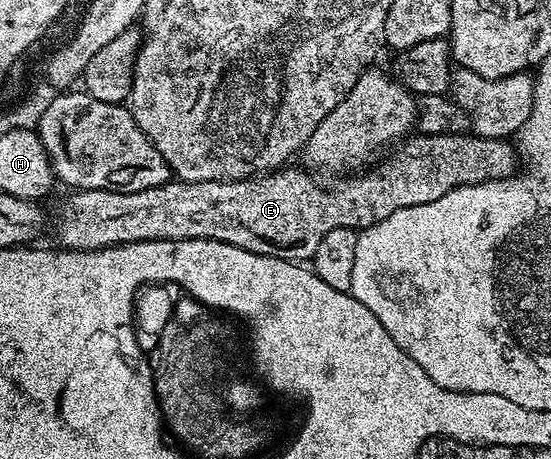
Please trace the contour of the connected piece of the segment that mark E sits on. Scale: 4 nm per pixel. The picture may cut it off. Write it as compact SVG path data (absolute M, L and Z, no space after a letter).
M471 131L411 135L398 147L392 148L378 163L372 164L362 175L352 176L347 179L352 181L347 181L336 189L322 189L311 178L314 176L310 172L302 168L291 169L292 167L280 167L262 175L247 177L244 181L172 179L165 185L136 193L76 189L68 192L68 197L55 209L55 237L59 240L56 242L64 249L107 249L110 245L124 245L134 241L209 239L224 241L233 247L253 251L257 255L307 263L317 251L321 239L325 239L329 231L337 231L337 227L365 230L370 225L381 223L381 219L389 219L389 215L393 215L393 211L401 211L401 207L433 203L433 199L441 199L441 195L449 195L449 191L462 185L476 185L513 177L520 165L521 158L516 146L507 139L476 137Z

